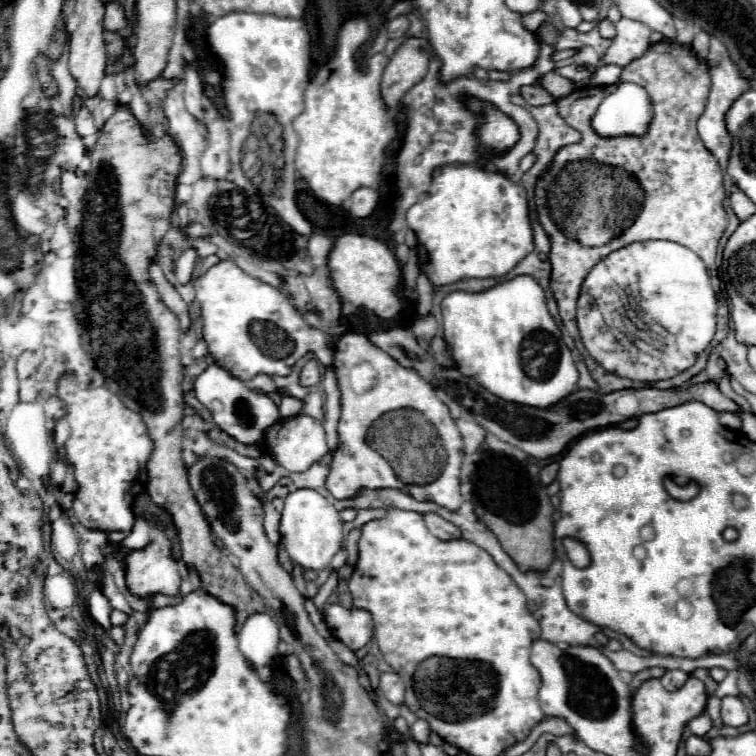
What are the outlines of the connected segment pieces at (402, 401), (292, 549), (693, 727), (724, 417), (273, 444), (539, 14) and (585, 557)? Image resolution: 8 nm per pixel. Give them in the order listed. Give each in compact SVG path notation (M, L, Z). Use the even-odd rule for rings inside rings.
M350 330L343 334L337 344L335 344L335 362L333 362L337 380L339 380L339 390L341 390L341 420L339 420L339 448L333 454L331 462L331 474L327 476L327 490L335 498L351 498L357 494L361 488L399 488L407 490L413 498L417 500L431 500L437 502L439 506L445 506L447 510L459 510L461 508L461 490L459 490L459 468L463 462L463 438L461 432L455 424L455 420L449 414L449 408L437 398L433 386L425 382L415 370L407 370L399 366L393 358L389 358L383 350L375 348L365 334L359 334L355 330ZM367 362L373 366L377 372L377 384L369 392L355 392L349 384L349 372L353 366ZM397 408L413 408L425 414L425 418L431 424L437 424L439 436L445 442L445 448L449 452L449 462L443 468L441 476L435 482L429 484L403 484L389 462L375 452L367 444L367 430L369 426L385 412L397 410Z
M295 490L285 498L285 508L281 514L281 542L287 548L293 562L311 570L325 570L333 556L341 550L343 542L343 522L335 506L321 496L317 490Z
M707 712L699 714L697 718L693 718L693 720L689 722L689 730L691 730L695 736L703 736L711 726L713 726L713 724L711 724L711 718L709 718Z
M721 412L719 422L729 430L741 430L741 418L735 412Z
M297 414L293 418L279 420L275 426L271 426L265 432L265 444L267 444L269 454L275 458L275 462L285 466L289 472L303 472L329 452L323 424L307 414Z
M535 10L535 12L523 16L523 26L525 26L527 30L535 32L535 30L537 30L537 28L547 20L547 18L549 18L549 16L547 16L543 10Z
M565 538L563 546L567 550L569 560L577 566L577 568L585 568L589 566L589 550L585 550L583 542L577 542L575 538Z

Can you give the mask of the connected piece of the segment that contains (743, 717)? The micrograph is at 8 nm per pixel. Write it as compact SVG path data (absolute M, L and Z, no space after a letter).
M725 696L721 700L721 720L729 726L743 726L747 724L747 710L737 696Z

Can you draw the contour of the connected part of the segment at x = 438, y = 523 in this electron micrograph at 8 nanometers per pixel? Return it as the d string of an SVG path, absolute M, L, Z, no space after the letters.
M433 512L423 514L423 520L425 520L425 524L427 524L429 532L431 532L431 534L435 534L437 538L441 538L441 540L461 538L461 530L459 530L455 524L451 524L449 520L441 518L439 514L433 514Z

